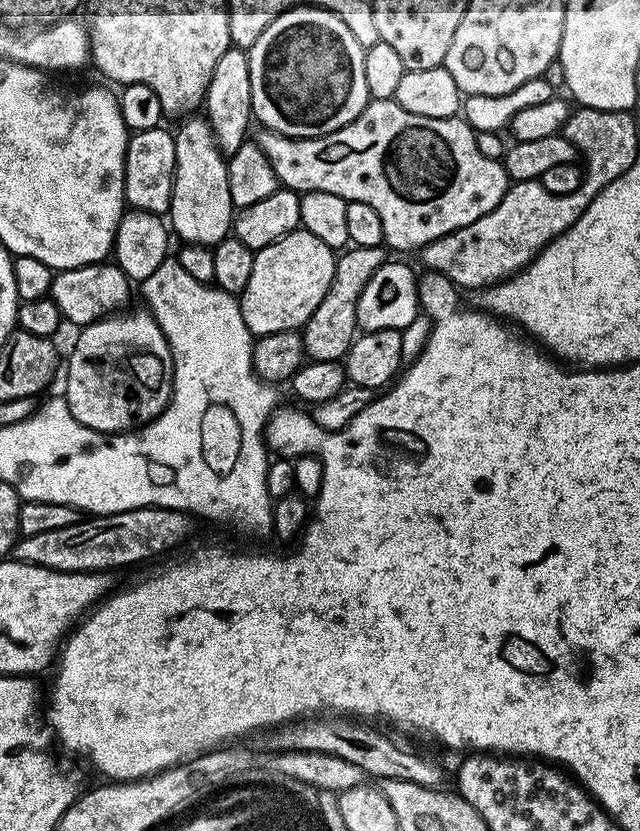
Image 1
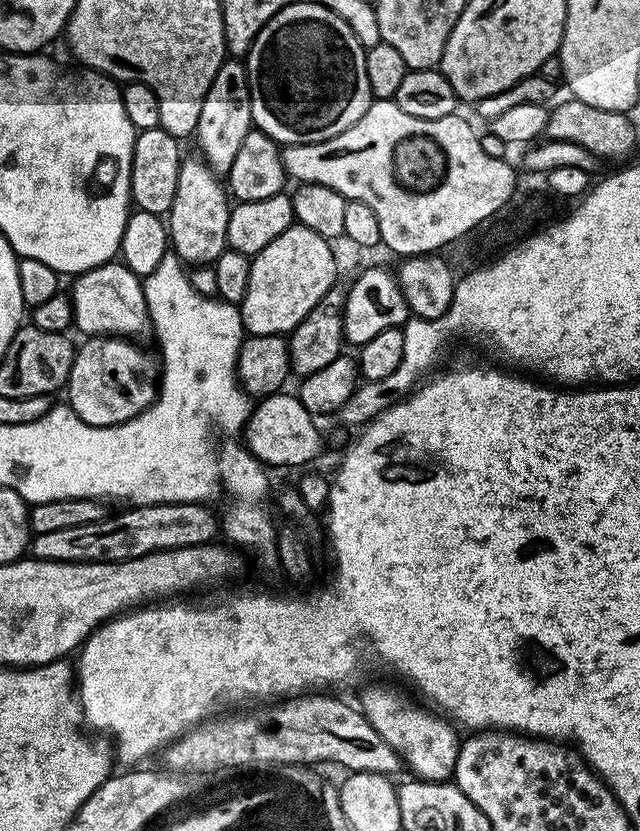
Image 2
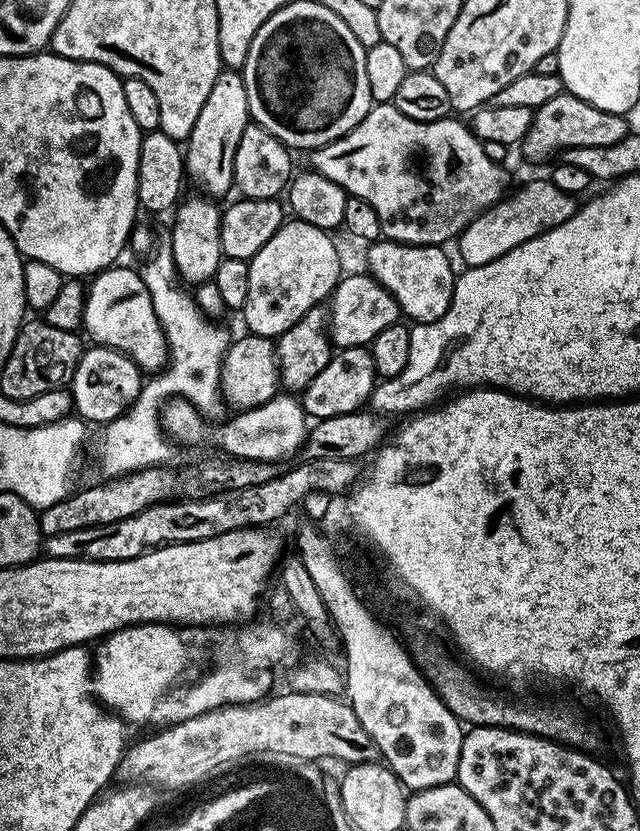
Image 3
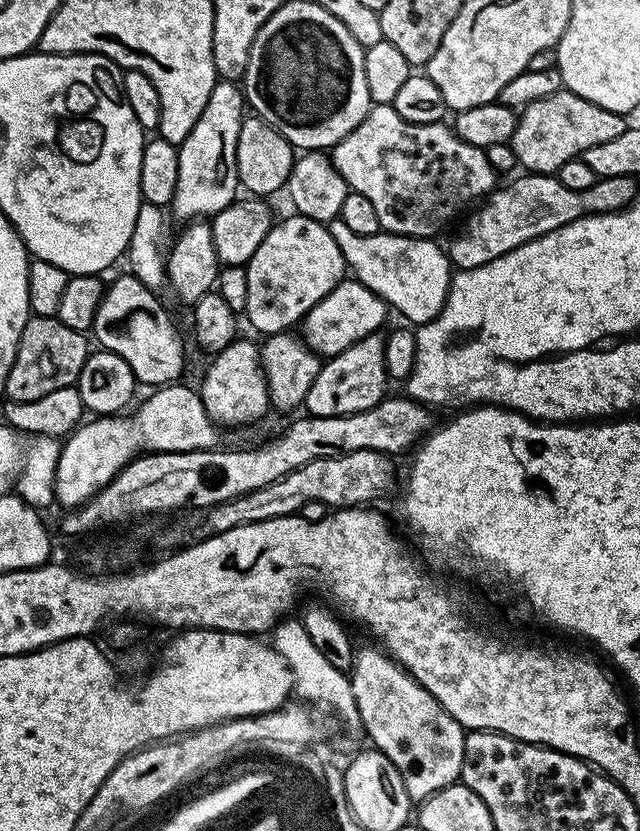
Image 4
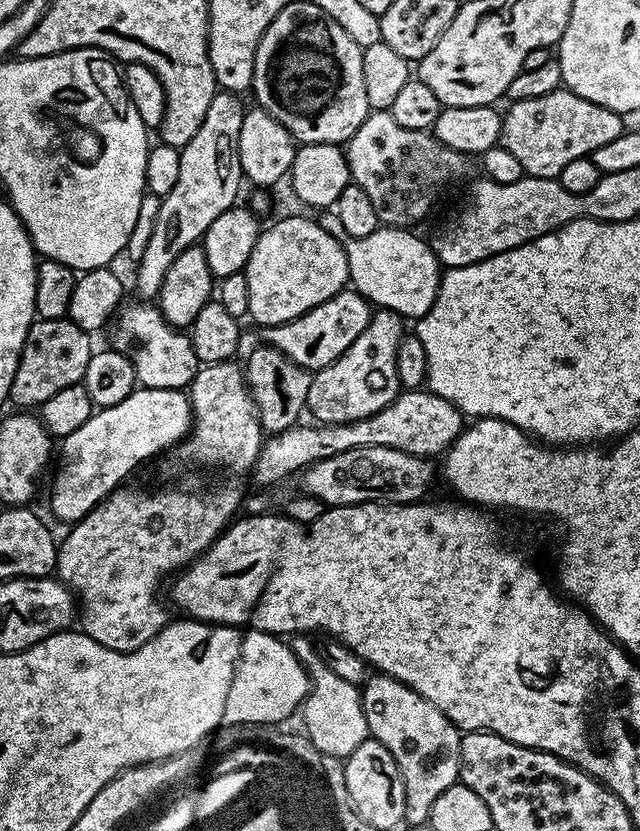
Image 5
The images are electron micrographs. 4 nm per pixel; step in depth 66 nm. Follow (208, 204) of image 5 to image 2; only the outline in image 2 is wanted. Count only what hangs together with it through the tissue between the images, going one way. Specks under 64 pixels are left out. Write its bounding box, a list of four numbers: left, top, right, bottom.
[194,59,253,174]

